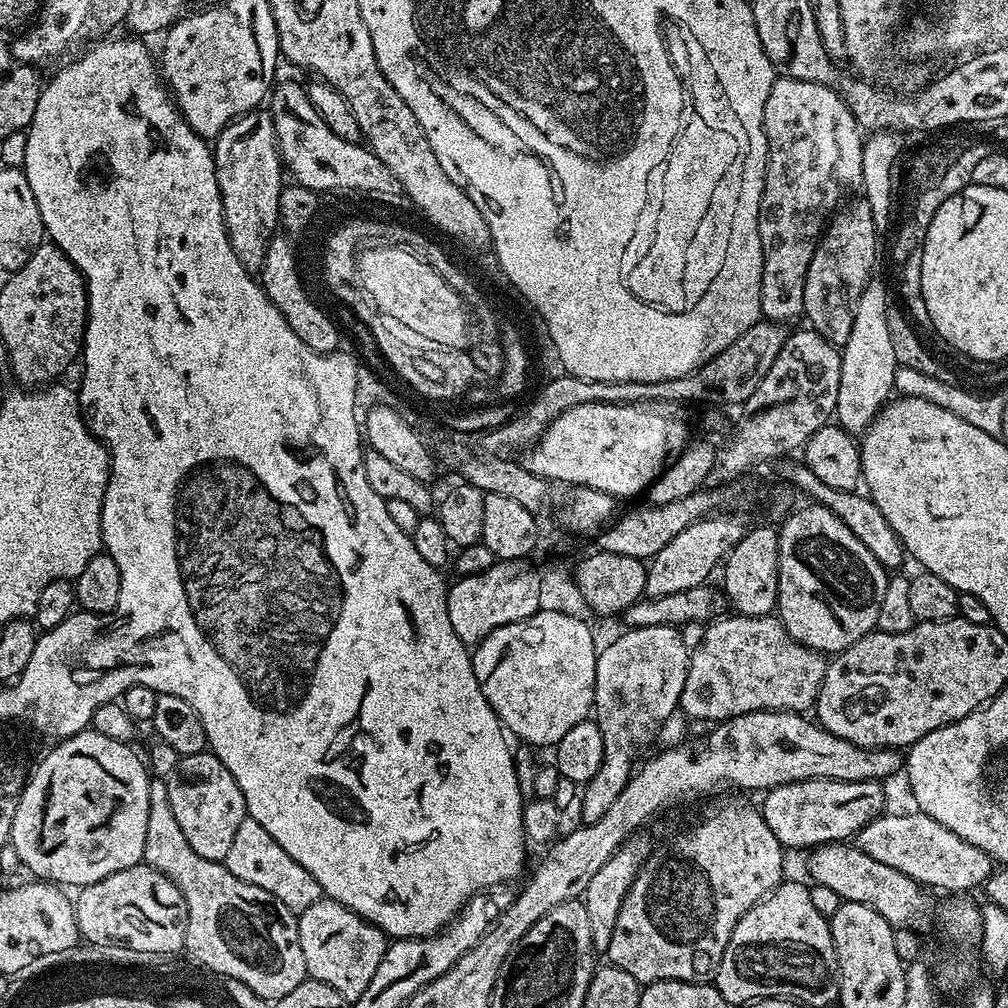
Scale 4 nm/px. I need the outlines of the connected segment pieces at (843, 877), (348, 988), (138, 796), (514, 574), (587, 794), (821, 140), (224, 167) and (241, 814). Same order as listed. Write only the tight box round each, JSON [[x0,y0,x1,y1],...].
[[807,843,934,934],[298,898,390,1002],[10,730,150,886],[446,559,541,646],[578,625,690,823],[756,75,865,322],[214,110,286,270],[166,750,246,861]]

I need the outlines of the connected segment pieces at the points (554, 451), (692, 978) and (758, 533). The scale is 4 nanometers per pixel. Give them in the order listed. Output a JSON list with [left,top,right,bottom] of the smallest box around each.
[[523,404,689,498],[607,808,785,986],[722,527,780,616]]

